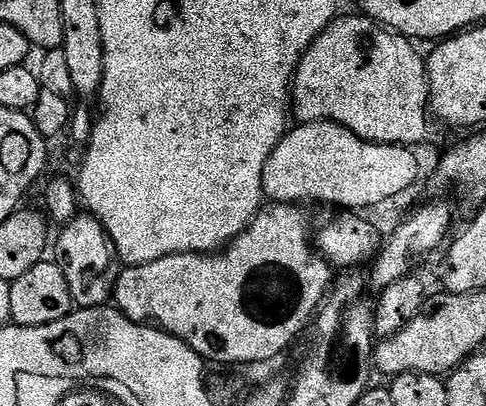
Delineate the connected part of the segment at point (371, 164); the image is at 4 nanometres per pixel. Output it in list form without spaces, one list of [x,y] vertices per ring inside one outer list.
[[[306,122],[292,127],[281,143],[271,152],[263,168],[262,195],[270,203],[326,202],[329,208],[344,208],[349,212],[364,211],[364,206],[377,206],[405,194],[417,182],[417,158],[408,146],[380,146],[378,142],[365,142],[347,128],[334,122]]]

